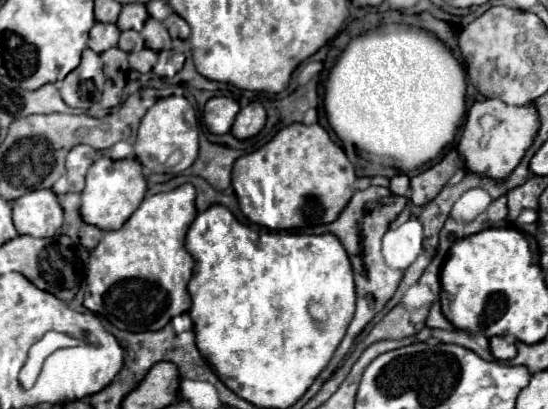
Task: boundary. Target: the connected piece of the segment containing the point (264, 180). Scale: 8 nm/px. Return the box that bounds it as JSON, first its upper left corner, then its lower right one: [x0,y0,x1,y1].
[232,123,356,229]

